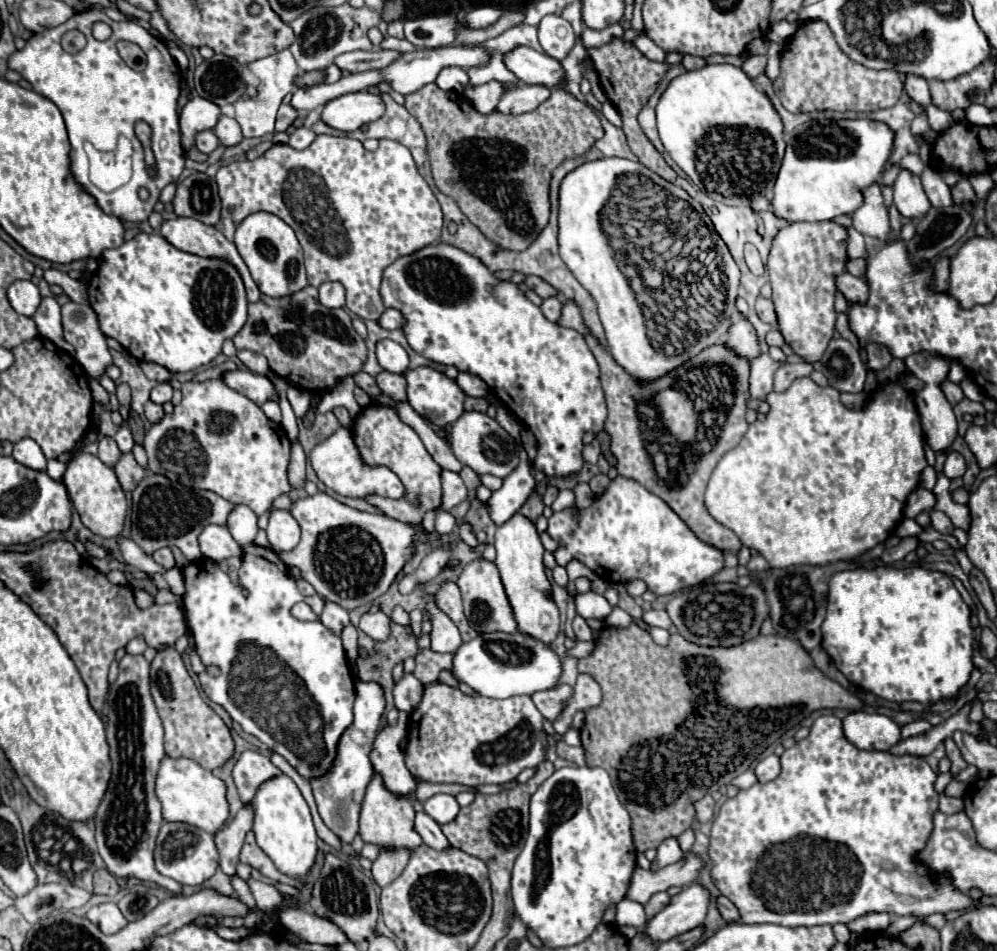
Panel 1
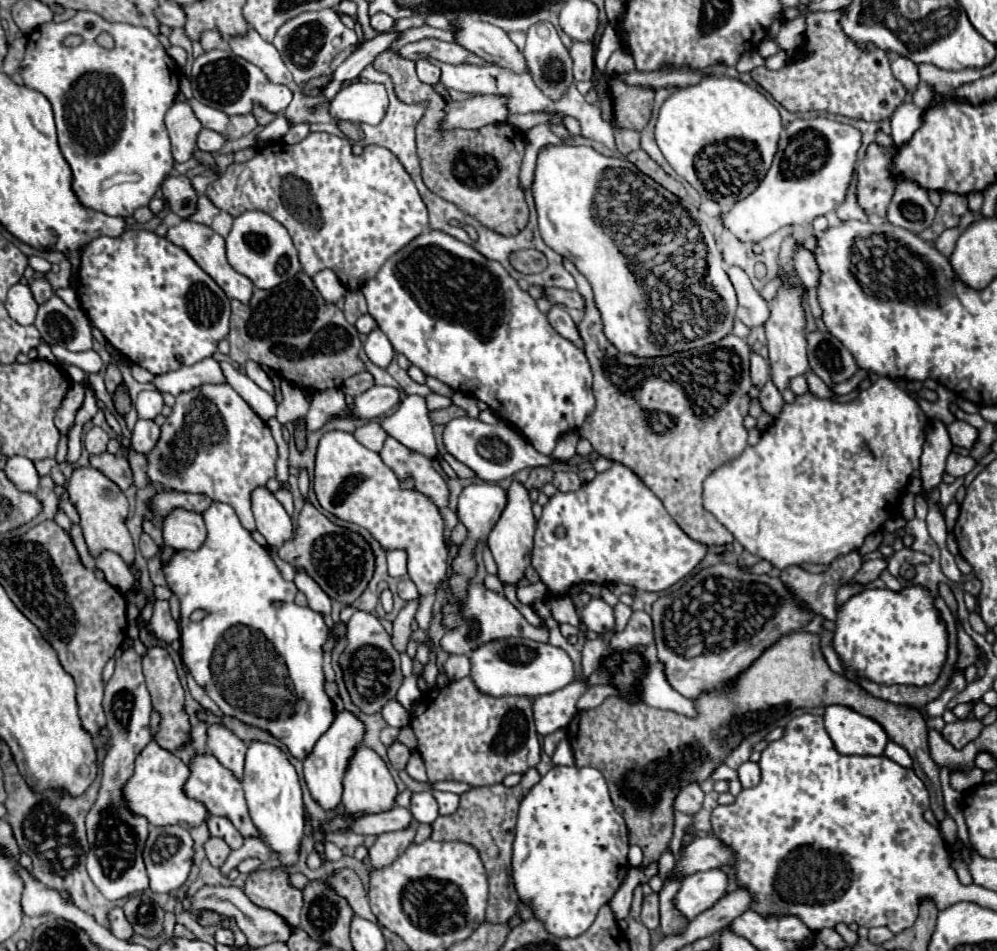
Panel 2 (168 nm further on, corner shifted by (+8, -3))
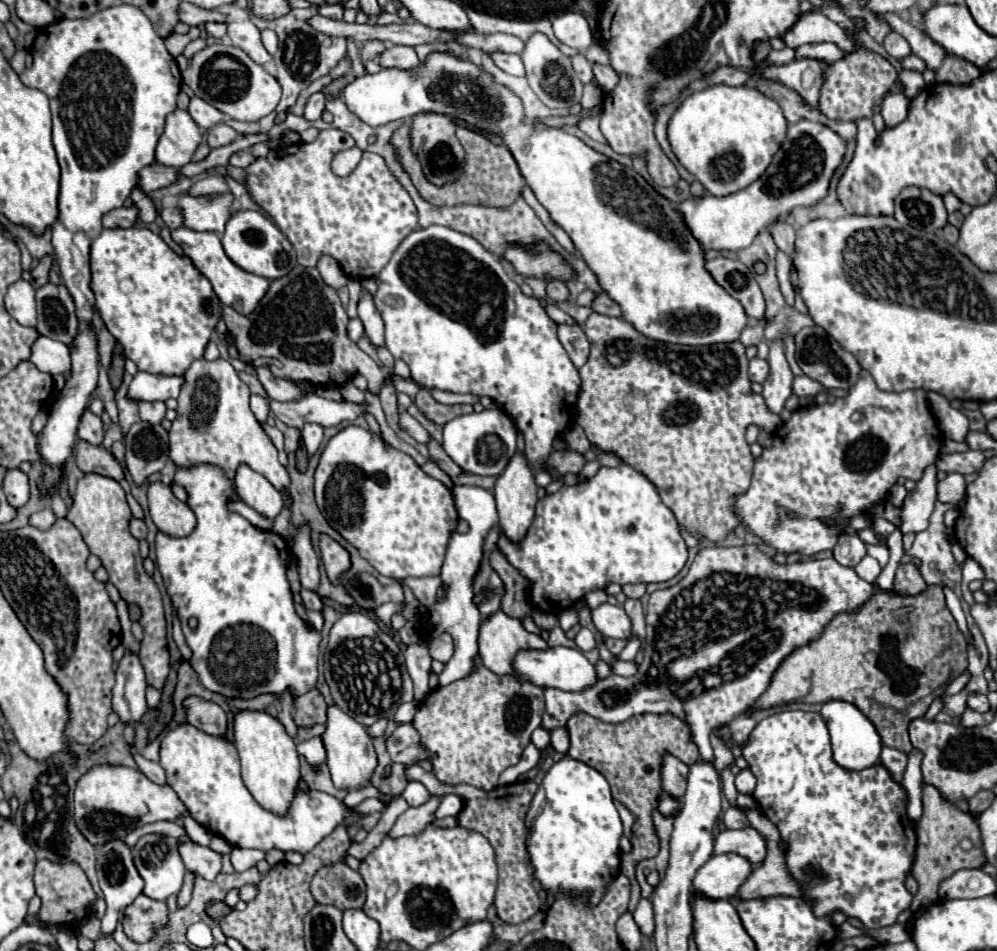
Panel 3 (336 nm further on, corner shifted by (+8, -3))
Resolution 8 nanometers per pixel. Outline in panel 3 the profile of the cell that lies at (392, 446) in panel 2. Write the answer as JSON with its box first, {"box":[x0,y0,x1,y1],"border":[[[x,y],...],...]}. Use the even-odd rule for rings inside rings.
{"box":[422,462,454,488],"border":[[[426,462],[426,464],[422,464],[422,470],[424,470],[428,476],[432,476],[432,478],[440,480],[446,488],[452,488],[452,486],[454,486],[454,484],[452,484],[452,480],[450,480],[450,476],[448,476],[446,472],[442,472],[434,462]]]}

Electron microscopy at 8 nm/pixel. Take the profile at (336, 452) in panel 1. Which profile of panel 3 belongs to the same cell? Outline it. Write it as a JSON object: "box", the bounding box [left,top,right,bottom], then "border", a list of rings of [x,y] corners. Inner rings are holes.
{"box":[314,426,458,580],"border":[[[346,426],[326,444],[314,475],[314,495],[320,512],[360,554],[382,574],[394,580],[406,576],[438,576],[450,534],[458,524],[452,492],[438,480],[426,476],[414,460],[394,448],[386,448],[382,438],[358,426]]]}

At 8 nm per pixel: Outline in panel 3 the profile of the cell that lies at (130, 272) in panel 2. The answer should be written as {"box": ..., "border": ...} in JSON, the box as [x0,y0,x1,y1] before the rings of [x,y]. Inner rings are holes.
{"box":[90,226,222,374],"border":[[[132,226],[126,230],[102,230],[90,248],[90,270],[90,288],[96,298],[96,310],[110,334],[122,346],[126,358],[130,358],[138,370],[152,374],[184,374],[194,360],[202,358],[220,320],[222,304],[206,276],[198,272],[188,256],[176,254],[156,232],[148,228]],[[164,328],[172,328],[174,334],[168,336]]]}

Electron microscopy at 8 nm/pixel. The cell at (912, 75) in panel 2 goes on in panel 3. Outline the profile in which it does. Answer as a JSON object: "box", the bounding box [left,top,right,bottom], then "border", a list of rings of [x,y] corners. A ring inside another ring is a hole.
{"box":[884,32,912,62],"border":[[[890,32],[884,40],[884,50],[888,52],[888,56],[892,56],[896,62],[902,62],[904,58],[908,58],[912,54],[910,44],[896,32]]]}

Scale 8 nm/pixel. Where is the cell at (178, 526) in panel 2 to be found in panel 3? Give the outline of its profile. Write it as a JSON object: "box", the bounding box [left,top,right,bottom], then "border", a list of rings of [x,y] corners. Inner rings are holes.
{"box":[148,482,196,538],"border":[[[160,482],[148,486],[150,516],[158,530],[172,538],[186,538],[196,528],[196,516],[186,502],[180,502],[170,486]]]}

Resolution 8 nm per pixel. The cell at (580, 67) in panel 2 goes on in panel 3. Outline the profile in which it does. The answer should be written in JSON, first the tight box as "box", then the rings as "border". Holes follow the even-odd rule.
{"box":[572,54,594,84],"border":[[[584,54],[572,56],[572,66],[574,66],[580,82],[584,82],[584,84],[592,82],[592,78],[594,78],[594,74],[592,74],[592,64],[588,62],[588,58],[586,58]]]}

